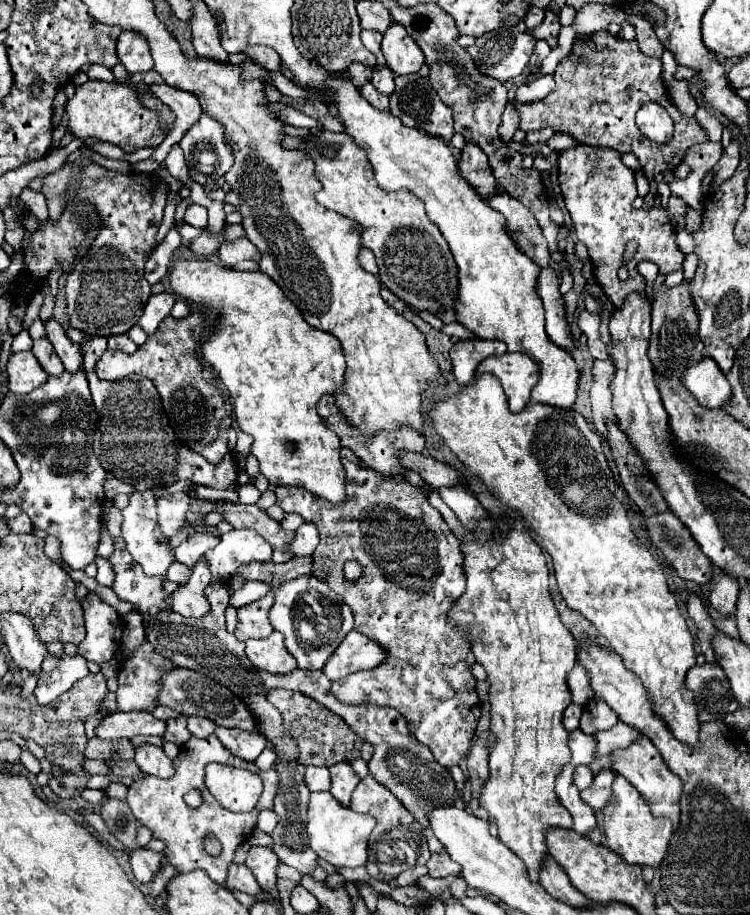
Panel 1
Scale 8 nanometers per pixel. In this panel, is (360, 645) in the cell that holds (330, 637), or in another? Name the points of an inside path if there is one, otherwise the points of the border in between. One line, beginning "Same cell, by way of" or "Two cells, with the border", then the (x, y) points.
Two cells, with the border (322, 671), (330, 656), (335, 652), (335, 649), (354, 629)

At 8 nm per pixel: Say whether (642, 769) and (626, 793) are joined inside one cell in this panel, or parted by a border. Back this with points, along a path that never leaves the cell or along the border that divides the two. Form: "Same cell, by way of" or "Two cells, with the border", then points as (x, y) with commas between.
Two cells, with the border (617, 775), (622, 775), (626, 778), (642, 794), (650, 805), (650, 810), (655, 817), (670, 819), (674, 830)

